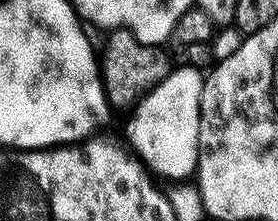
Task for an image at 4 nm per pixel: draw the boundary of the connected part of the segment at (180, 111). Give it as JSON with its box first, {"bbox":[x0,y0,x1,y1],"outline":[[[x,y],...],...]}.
{"bbox":[141,66,205,179],"outline":[[[182,66],[176,71],[175,68],[168,70],[166,77],[155,86],[159,99],[159,151],[141,160],[152,176],[185,179],[199,166],[199,106],[205,75],[198,67]]]}

